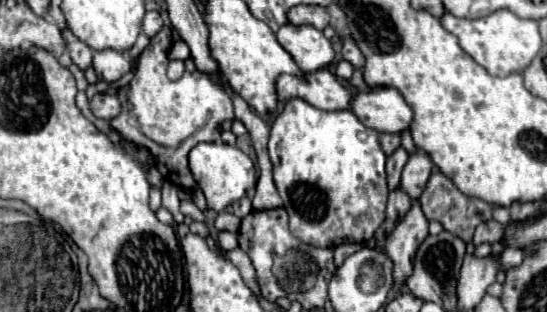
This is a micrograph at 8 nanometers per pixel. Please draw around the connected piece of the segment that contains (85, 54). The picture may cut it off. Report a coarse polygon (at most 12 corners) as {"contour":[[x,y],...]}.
{"contour":[[68,28],[62,30],[72,60],[82,70],[92,64],[92,52]]}

